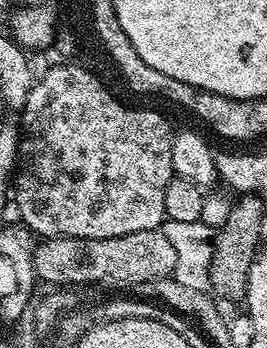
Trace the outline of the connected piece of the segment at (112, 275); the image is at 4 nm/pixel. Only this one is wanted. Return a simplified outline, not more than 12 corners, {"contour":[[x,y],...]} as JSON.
{"contour":[[160,229],[113,239],[44,239],[37,280],[142,284],[167,279]]}

